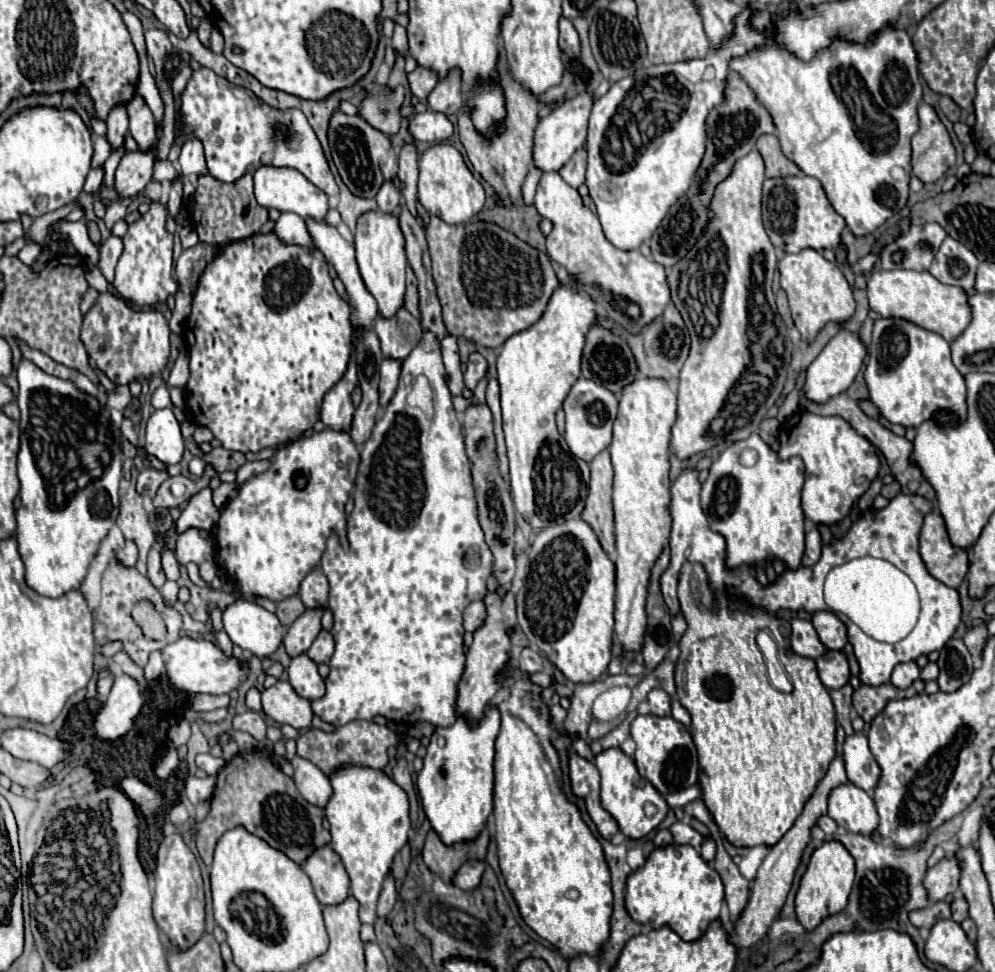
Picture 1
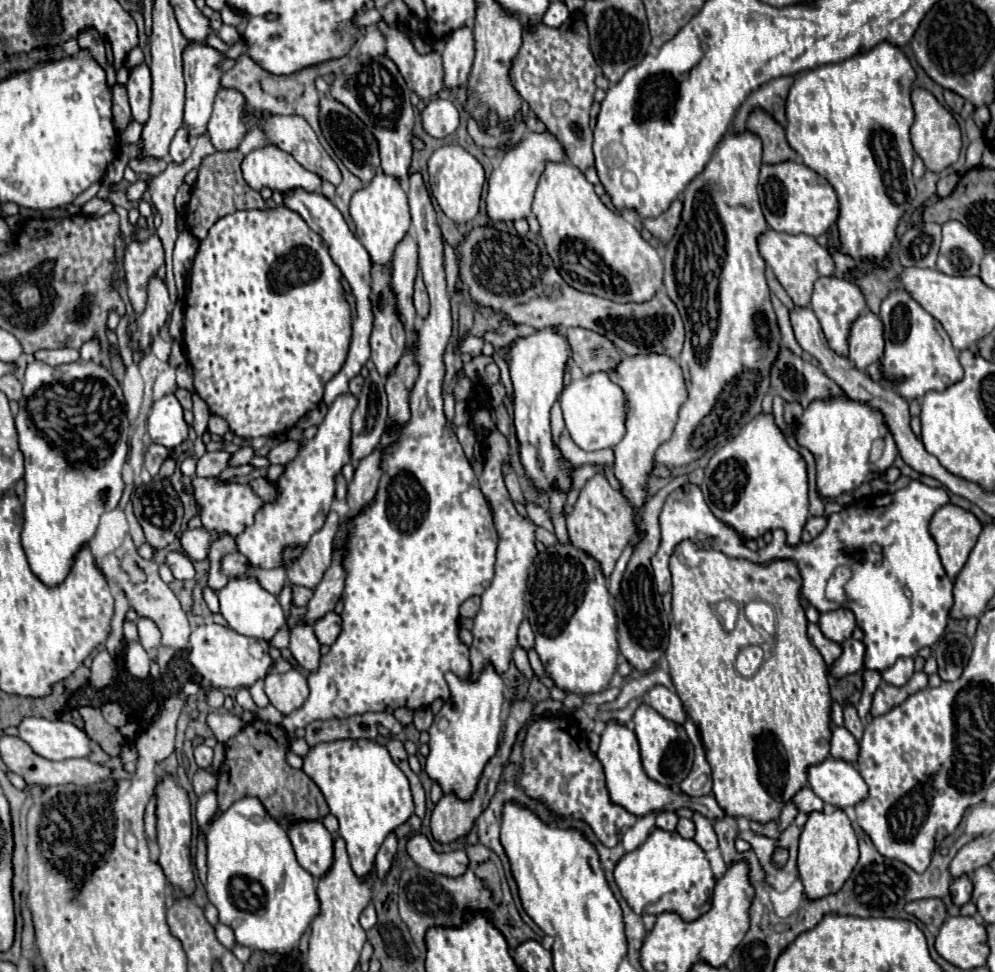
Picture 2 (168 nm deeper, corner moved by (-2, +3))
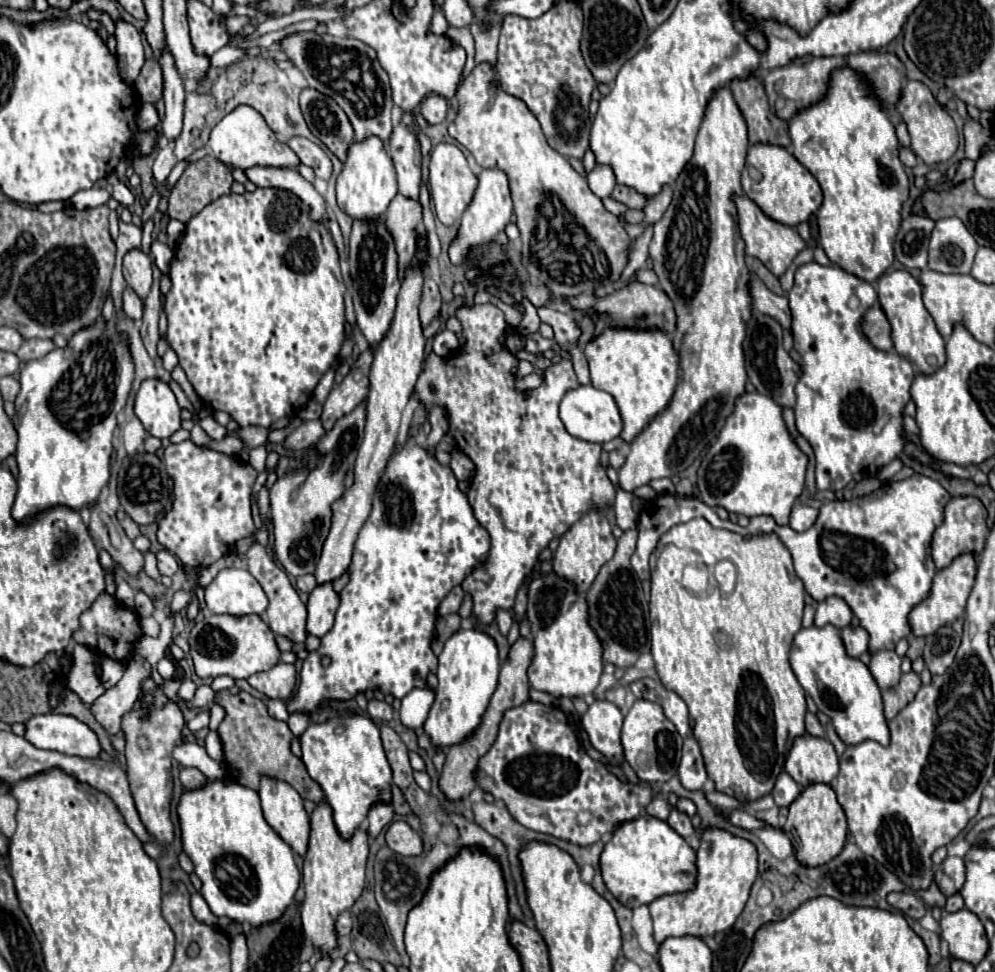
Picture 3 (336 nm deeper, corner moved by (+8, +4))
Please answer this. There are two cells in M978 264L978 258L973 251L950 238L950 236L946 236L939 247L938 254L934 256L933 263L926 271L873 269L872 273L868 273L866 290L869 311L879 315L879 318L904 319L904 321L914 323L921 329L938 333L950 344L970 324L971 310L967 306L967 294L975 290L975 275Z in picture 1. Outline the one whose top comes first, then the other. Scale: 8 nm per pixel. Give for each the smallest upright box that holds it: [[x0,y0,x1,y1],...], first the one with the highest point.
[[927,236,978,293],[867,269,971,344]]

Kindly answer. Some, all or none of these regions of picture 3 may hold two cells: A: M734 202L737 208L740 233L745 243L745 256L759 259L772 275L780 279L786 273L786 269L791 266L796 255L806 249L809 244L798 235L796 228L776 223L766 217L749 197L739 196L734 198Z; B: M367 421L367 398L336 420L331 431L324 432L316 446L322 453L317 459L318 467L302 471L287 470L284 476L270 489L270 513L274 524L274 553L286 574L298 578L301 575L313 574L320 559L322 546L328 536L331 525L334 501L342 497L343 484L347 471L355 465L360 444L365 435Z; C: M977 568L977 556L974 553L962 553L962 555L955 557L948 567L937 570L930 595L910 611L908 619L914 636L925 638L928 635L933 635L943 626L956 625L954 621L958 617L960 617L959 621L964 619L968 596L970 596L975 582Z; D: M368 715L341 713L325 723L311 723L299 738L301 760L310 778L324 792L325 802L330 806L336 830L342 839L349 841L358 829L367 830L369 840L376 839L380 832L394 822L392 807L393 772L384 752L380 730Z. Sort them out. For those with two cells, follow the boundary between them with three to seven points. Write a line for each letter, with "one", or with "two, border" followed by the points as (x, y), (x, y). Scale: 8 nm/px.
A: one
B: one
C: one
D: two, border (390, 804), (377, 802), (367, 812), (365, 826)

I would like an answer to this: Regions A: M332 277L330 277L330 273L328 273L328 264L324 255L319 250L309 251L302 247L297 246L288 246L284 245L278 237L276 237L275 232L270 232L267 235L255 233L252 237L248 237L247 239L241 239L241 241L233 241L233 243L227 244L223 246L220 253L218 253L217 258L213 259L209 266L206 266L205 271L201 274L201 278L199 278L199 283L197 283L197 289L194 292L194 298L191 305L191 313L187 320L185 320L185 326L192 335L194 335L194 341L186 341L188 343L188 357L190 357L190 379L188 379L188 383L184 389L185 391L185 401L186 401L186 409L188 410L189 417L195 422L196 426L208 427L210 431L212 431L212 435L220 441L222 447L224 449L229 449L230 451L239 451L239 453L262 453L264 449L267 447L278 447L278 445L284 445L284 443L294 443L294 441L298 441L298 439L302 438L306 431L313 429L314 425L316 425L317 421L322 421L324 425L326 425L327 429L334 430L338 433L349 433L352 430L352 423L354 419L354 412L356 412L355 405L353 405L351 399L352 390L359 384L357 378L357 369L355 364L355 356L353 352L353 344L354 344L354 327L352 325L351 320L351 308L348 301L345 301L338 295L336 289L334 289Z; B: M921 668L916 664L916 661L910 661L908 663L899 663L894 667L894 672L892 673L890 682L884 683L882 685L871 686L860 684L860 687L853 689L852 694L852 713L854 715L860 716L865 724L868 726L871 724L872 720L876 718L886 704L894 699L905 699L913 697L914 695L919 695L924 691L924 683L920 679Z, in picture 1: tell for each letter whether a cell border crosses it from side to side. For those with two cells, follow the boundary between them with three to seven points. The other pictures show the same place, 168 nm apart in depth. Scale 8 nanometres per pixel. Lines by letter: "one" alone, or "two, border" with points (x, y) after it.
A: two, border (353, 355), (348, 361), (345, 372), (323, 397), (319, 419)
B: two, border (918, 678), (905, 688), (899, 688), (888, 682)

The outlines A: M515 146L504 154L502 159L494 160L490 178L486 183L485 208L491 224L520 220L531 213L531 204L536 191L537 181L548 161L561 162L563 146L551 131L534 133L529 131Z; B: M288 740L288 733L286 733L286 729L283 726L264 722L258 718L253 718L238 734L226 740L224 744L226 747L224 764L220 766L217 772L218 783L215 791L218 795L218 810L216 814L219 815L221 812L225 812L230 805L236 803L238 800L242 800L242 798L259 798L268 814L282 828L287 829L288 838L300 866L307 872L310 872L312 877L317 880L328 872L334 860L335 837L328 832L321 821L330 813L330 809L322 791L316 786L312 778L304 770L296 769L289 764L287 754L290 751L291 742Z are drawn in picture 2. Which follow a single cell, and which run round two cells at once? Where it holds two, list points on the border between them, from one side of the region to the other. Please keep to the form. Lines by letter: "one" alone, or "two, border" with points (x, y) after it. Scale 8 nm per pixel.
A: one
B: two, border (320, 821), (318, 819), (298, 819), (293, 821), (287, 828)

